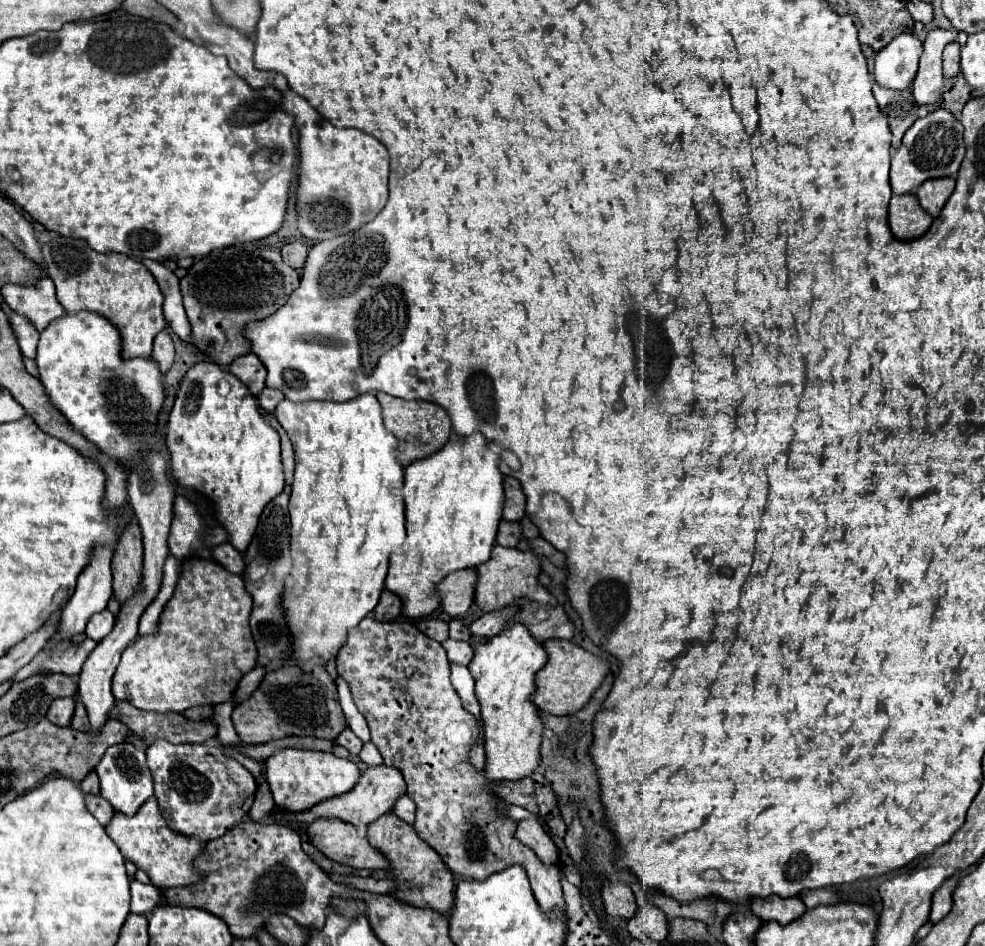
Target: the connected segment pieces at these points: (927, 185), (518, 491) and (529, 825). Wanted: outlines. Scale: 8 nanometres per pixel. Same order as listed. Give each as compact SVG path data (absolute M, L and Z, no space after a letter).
M936 178L936 180L928 180L924 182L918 190L916 190L916 198L920 202L920 206L930 214L930 216L938 216L944 208L944 204L948 202L948 198L954 192L954 178Z
M506 476L504 478L504 520L522 520L526 514L526 496L522 492L522 486L516 478Z
M522 820L516 828L516 838L522 844L530 846L540 856L542 862L558 864L558 848L538 820Z

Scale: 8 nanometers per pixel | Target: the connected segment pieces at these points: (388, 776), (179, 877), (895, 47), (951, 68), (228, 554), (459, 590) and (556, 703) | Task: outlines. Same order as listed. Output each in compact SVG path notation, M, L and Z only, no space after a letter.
M380 764L380 766L370 766L370 768L362 774L360 782L358 782L350 792L346 792L346 794L342 794L342 796L338 796L338 798L330 798L330 800L326 800L326 802L320 802L320 804L316 804L314 808L310 808L310 810L306 810L306 812L286 814L286 818L288 818L288 822L290 822L292 826L296 826L296 824L308 824L308 822L312 822L312 820L318 818L318 816L322 816L322 818L340 818L340 820L350 822L350 824L354 824L354 826L368 826L368 824L372 824L376 818L380 818L382 814L390 812L392 806L396 804L396 800L398 800L400 796L404 796L404 794L406 794L406 782L404 782L400 770L396 770L396 768L392 768L392 766L384 766L384 764Z
M154 796L150 798L150 802L144 802L144 806L140 806L140 812L132 816L114 812L112 820L106 824L106 832L116 842L122 856L126 860L132 860L138 870L146 872L152 884L158 888L180 888L196 884L204 878L204 874L196 872L194 862L202 854L206 842L200 842L198 838L184 838L184 834L174 834L174 830L168 830L168 822L164 822Z
M914 34L896 36L886 48L876 54L874 78L880 86L904 90L910 88L916 70L918 58L922 54L922 42Z
M954 40L944 48L944 76L960 72L960 44Z
M220 544L220 546L216 546L214 550L212 550L212 554L214 554L214 558L224 566L224 568L228 568L230 572L234 572L234 574L244 574L244 570L246 570L246 562L244 562L244 556L242 556L242 552L238 552L232 544Z
M468 568L460 572L450 572L436 586L440 594L440 608L454 618L462 616L474 600L474 584L476 584L476 570Z
M546 640L544 648L548 652L548 664L536 674L536 692L532 696L532 702L538 706L540 712L546 714L574 714L590 702L592 694L598 690L600 682L608 674L610 662L596 654L590 654L570 640Z

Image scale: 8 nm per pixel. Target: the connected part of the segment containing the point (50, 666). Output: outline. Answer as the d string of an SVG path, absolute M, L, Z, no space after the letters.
M86 638L80 646L74 644L62 644L56 646L52 652L40 652L30 664L26 664L14 678L12 682L18 684L24 678L36 674L38 670L46 670L46 672L62 672L68 676L78 676L82 670L82 664L86 662L86 658L90 656L90 652L96 648L96 642Z

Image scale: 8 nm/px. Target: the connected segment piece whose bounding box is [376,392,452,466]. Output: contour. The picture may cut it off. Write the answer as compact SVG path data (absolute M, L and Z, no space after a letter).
M378 392L376 398L378 398L380 406L382 406L382 420L384 420L386 430L390 434L394 434L398 438L398 442L400 442L398 458L400 458L402 466L408 466L410 462L414 462L418 458L426 458L426 456L434 454L450 438L452 422L450 422L448 412L442 406L436 406L432 402L414 402L414 400L410 402L410 400L390 398L384 392Z

